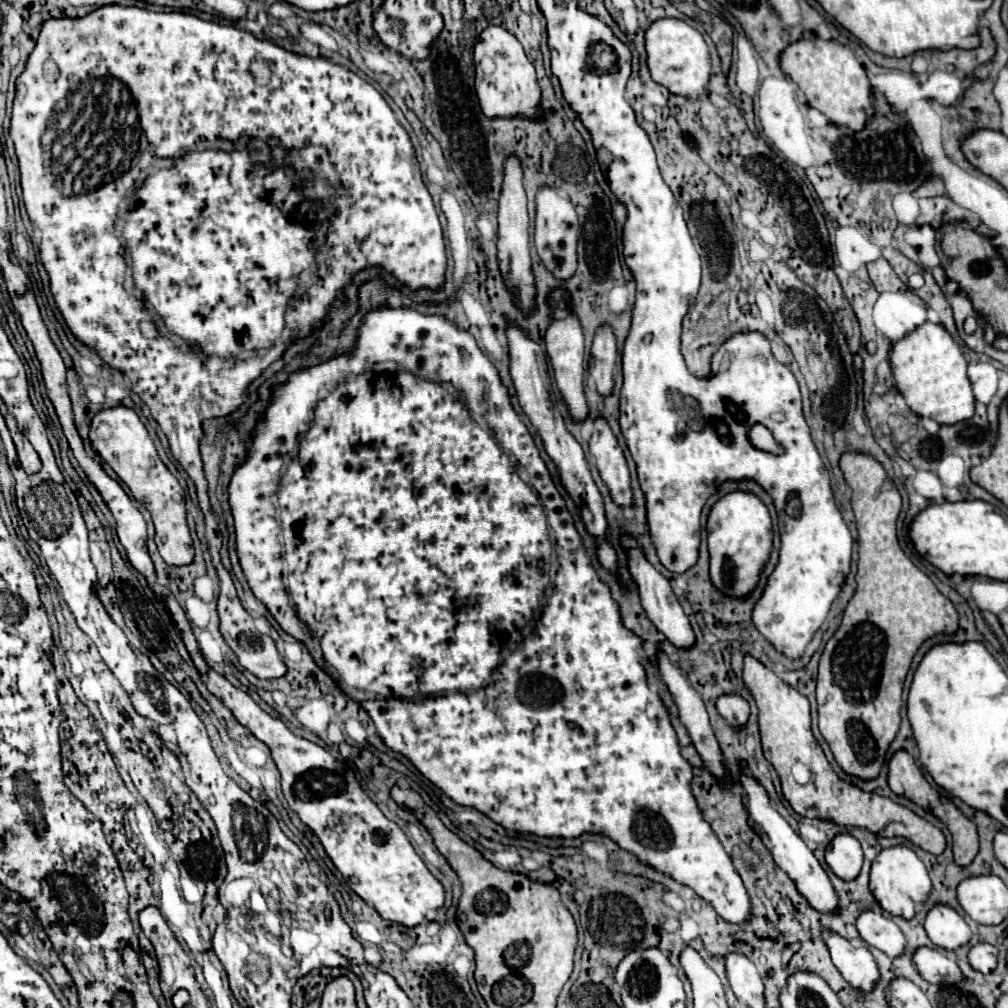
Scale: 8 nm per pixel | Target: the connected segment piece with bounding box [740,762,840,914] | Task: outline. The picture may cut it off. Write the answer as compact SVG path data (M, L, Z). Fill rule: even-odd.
M742 762L742 776L740 776L740 784L744 790L744 804L748 808L750 814L750 826L760 834L762 842L766 844L766 848L772 852L772 858L776 862L776 866L780 866L796 884L798 892L808 900L808 904L824 914L834 914L840 912L840 900L838 894L828 878L828 874L824 872L824 868L820 866L820 862L816 860L816 856L810 852L810 848L802 842L802 838L790 828L790 824L778 814L778 810L770 804L768 792L764 790L764 786L746 774L746 764Z

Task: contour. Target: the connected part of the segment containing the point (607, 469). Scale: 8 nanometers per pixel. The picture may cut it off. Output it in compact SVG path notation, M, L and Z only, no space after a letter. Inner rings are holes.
M604 418L594 420L594 432L590 438L590 454L596 460L596 468L610 490L612 500L622 508L632 508L632 488L626 458L618 446L616 436Z

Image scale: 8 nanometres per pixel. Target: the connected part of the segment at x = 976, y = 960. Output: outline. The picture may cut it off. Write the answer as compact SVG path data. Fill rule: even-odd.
M980 942L970 948L968 962L972 964L974 970L980 970L982 974L990 974L998 964L998 950L992 944Z

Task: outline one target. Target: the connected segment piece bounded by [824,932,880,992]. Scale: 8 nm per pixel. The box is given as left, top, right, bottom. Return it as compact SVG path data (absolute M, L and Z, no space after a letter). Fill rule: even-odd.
M824 932L824 940L830 948L834 966L846 982L862 992L872 992L880 980L880 970L870 950L864 946L854 946L834 932Z

